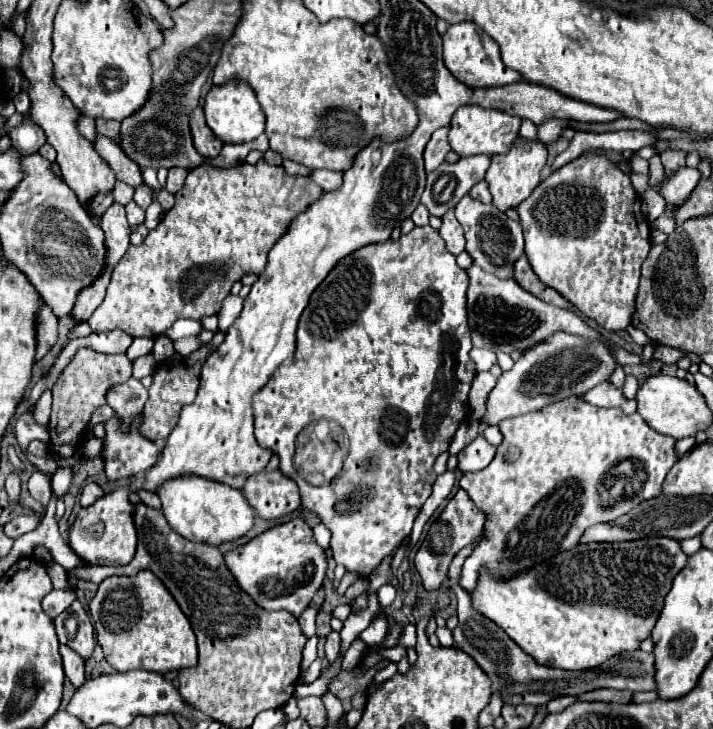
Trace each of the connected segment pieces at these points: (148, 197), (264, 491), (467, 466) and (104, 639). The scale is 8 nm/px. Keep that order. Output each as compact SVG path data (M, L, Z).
M147 186L135 188L134 202L143 208L147 208L152 202L152 192Z
M262 470L260 474L254 474L244 484L242 492L258 516L266 520L290 514L300 506L298 484L292 478L284 476L280 470L274 470L270 474Z
M478 434L478 438L474 442L470 442L458 454L458 470L460 472L478 472L478 470L484 470L492 462L494 454L496 454L496 448L482 434Z
M142 570L136 576L110 576L102 580L88 604L88 612L106 662L118 672L148 670L164 674L196 666L198 662L196 636L188 618L150 570Z

